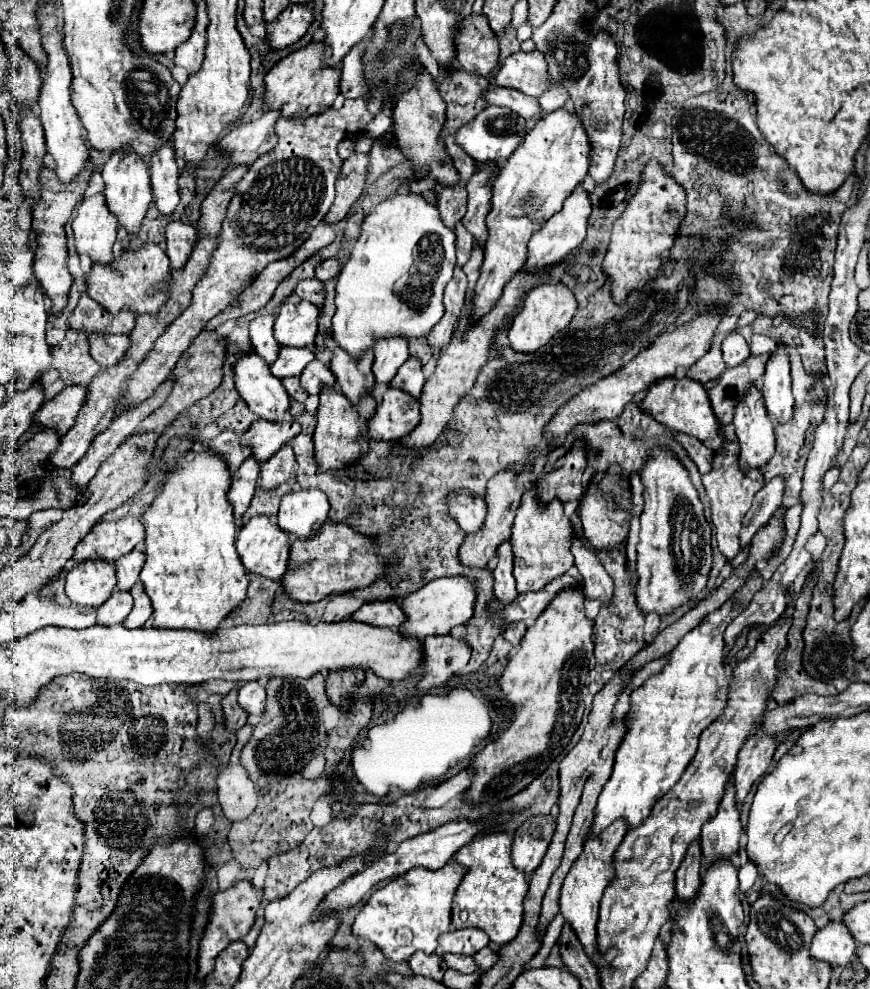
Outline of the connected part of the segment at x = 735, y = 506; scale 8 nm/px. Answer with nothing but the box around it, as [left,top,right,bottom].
[702,442,764,560]

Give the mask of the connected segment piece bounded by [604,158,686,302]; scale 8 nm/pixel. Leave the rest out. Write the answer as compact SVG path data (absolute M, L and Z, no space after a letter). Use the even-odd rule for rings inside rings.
M650 158L642 170L640 186L630 198L624 214L614 222L610 246L604 258L604 272L612 278L612 298L616 302L632 288L642 288L662 266L662 256L672 248L678 226L686 216L686 192L684 188L660 166L656 158Z

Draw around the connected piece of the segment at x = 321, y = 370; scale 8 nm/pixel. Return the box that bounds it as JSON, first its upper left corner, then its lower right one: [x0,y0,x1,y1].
[300,358,336,394]

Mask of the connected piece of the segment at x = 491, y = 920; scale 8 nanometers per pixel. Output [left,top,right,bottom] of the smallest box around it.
[452,832,528,944]

